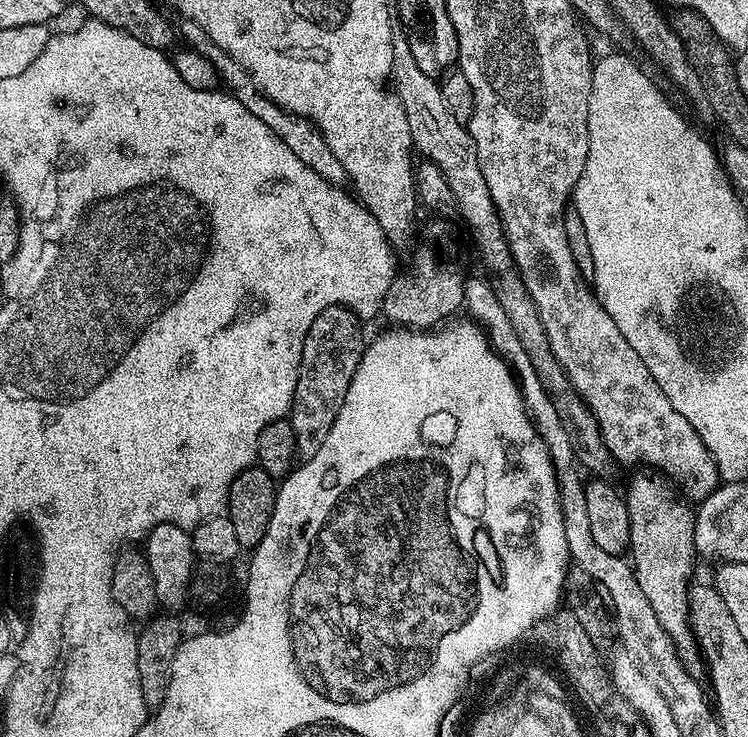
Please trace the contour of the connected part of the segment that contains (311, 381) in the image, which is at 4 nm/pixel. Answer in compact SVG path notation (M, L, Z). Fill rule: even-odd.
M335 304L314 318L306 334L300 347L300 368L296 371L296 389L290 413L297 461L303 462L318 454L322 442L326 442L326 434L330 434L330 426L334 426L338 418L338 410L342 410L346 390L350 390L354 370L358 370L360 361L360 327L361 321L350 308Z

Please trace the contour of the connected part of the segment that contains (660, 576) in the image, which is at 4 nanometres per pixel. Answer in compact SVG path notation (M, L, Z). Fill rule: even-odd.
M640 470L636 477L626 487L626 499L630 510L630 560L636 570L638 586L642 586L642 594L650 598L650 606L658 622L662 622L662 630L670 634L676 647L678 658L686 666L692 676L703 677L706 664L702 659L700 645L696 643L696 635L692 633L692 618L688 611L688 593L693 583L692 567L698 561L696 543L694 542L694 526L696 513L693 505L685 500L683 495L674 487L671 480L652 470Z

